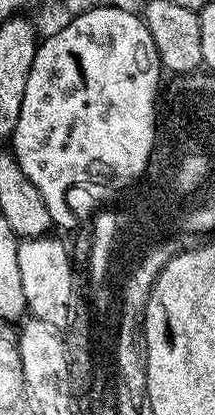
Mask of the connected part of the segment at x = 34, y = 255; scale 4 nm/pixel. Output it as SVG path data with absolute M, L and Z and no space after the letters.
M53 235L31 237L19 244L19 271L23 274L23 293L27 295L26 310L36 320L55 327L58 331L68 330L67 315L70 314L71 295L75 291L70 250Z

